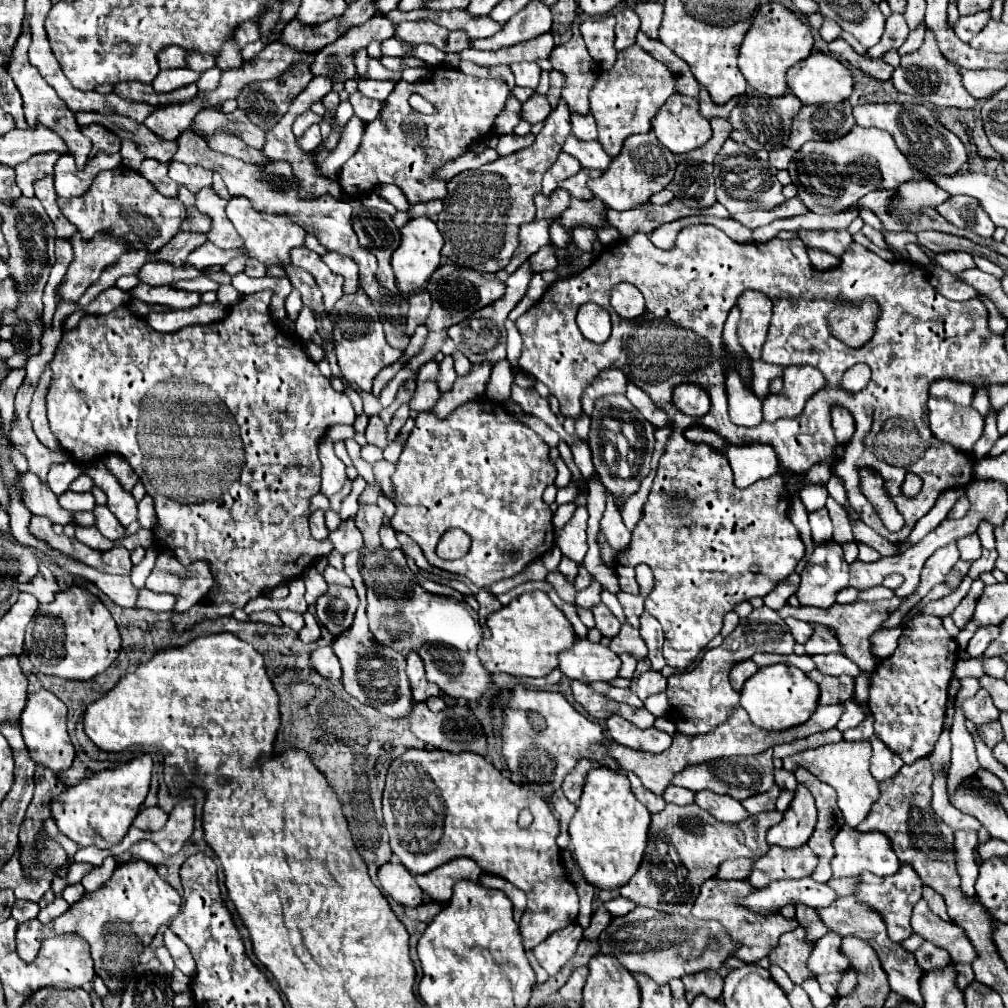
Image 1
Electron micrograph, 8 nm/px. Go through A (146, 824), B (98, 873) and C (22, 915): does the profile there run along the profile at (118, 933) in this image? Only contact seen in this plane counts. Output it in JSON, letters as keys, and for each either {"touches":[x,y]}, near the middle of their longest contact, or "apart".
{"A":"apart","B":{"touches":[105,882]},"C":{"touches":[27,920]}}

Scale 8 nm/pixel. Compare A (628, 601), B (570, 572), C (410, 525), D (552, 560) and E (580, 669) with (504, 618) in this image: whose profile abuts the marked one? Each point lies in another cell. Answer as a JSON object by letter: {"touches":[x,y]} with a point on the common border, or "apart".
{"A":"apart","B":"apart","C":"apart","D":"apart","E":{"touches":[563,650]}}

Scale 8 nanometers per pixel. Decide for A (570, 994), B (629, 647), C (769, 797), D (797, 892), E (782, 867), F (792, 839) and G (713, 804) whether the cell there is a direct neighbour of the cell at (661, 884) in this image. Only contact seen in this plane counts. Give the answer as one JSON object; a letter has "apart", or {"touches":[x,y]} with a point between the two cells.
{"A":"apart","B":"apart","C":{"touches":[762,811]},"D":"apart","E":{"touches":[763,855]},"F":{"touches":[771,828]},"G":{"touches":[716,818]}}

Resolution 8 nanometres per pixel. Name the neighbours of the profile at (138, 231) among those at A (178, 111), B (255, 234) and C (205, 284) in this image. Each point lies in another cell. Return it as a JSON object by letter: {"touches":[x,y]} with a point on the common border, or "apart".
{"A":"apart","B":"apart","C":"apart"}

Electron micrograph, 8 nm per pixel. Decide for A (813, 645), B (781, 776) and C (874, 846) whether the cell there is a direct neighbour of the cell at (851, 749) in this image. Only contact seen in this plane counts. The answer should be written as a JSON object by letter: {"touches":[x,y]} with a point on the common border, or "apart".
{"A":"apart","B":{"touches":[787,770]},"C":{"touches":[850,826]}}

